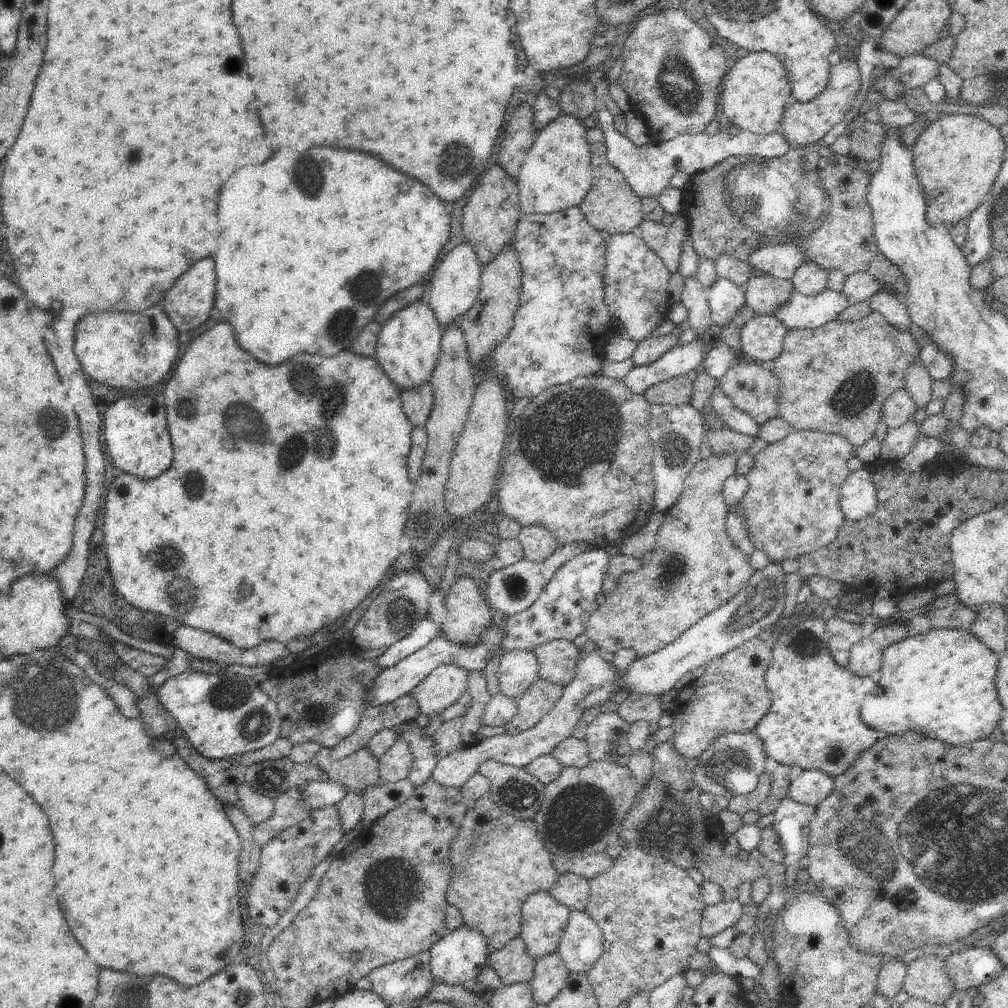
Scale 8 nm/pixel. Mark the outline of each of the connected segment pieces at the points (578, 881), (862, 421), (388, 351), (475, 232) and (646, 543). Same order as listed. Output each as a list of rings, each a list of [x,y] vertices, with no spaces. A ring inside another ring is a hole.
[[[566,873],[559,876],[549,893],[569,909],[584,911],[587,908],[591,888],[588,879],[574,873]]]
[[[872,310],[871,314],[861,320],[854,322],[838,323],[836,321],[830,321],[818,328],[813,329],[791,329],[788,330],[784,337],[784,346],[782,354],[773,362],[774,366],[772,372],[778,376],[781,387],[779,388],[779,407],[778,414],[786,422],[788,422],[792,430],[808,430],[811,431],[826,431],[827,433],[834,433],[837,435],[845,436],[850,444],[853,444],[854,448],[859,448],[863,444],[866,444],[872,437],[878,422],[882,419],[882,409],[885,400],[898,389],[905,388],[905,382],[909,375],[911,366],[916,362],[920,351],[924,347],[924,344],[919,343],[914,339],[914,335],[908,331],[900,330],[895,326],[892,326],[888,320],[882,316],[879,312]]]
[[[416,301],[394,313],[382,325],[373,358],[400,390],[415,389],[431,382],[431,376],[440,358],[442,337],[443,332],[430,305]]]
[[[496,163],[484,177],[479,178],[478,185],[463,208],[462,226],[463,240],[472,247],[482,268],[489,265],[504,247],[513,244],[517,223],[522,216],[519,206],[517,183],[500,165]]]
[[[650,512],[647,526],[640,530],[631,530],[625,534],[620,546],[619,555],[628,555],[629,557],[642,558],[644,554],[652,547],[655,536],[662,526],[666,513]]]

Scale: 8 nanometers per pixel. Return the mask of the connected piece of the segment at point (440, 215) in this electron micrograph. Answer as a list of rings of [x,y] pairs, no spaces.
[[[310,148],[306,152],[278,152],[268,162],[256,168],[242,168],[222,188],[218,204],[218,228],[220,228],[220,250],[216,252],[216,298],[214,307],[220,310],[222,322],[232,324],[240,348],[249,352],[262,364],[269,367],[280,366],[297,354],[310,353],[325,357],[336,356],[339,352],[348,351],[362,329],[375,320],[376,313],[382,305],[395,294],[417,285],[434,270],[444,244],[450,238],[450,213],[446,212],[444,203],[438,200],[424,184],[412,180],[382,160],[370,154],[358,154],[348,150],[332,148]]]

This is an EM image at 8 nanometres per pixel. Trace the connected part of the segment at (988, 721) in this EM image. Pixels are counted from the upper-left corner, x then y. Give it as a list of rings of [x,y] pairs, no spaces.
[[[931,628],[927,633],[906,637],[884,651],[878,691],[866,696],[860,718],[866,726],[888,735],[912,731],[955,747],[987,739],[1005,713],[996,686],[999,659],[970,631],[962,629]]]

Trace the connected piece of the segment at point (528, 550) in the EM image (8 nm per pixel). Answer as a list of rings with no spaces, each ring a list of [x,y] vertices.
[[[538,525],[521,527],[517,539],[522,545],[523,558],[535,563],[546,560],[559,547],[552,533],[546,527]]]

